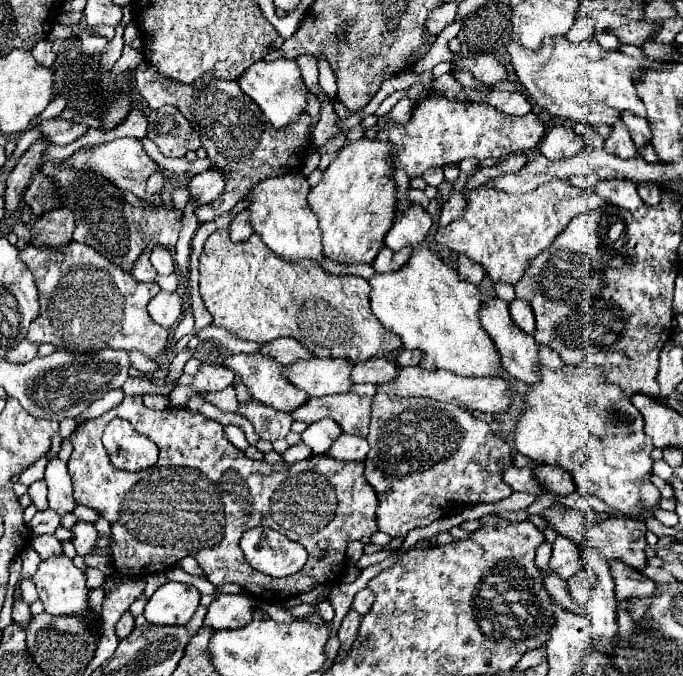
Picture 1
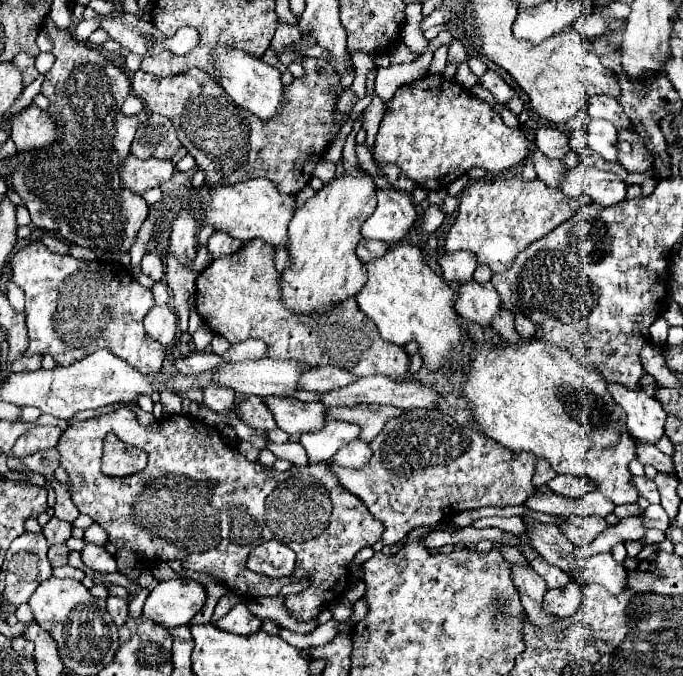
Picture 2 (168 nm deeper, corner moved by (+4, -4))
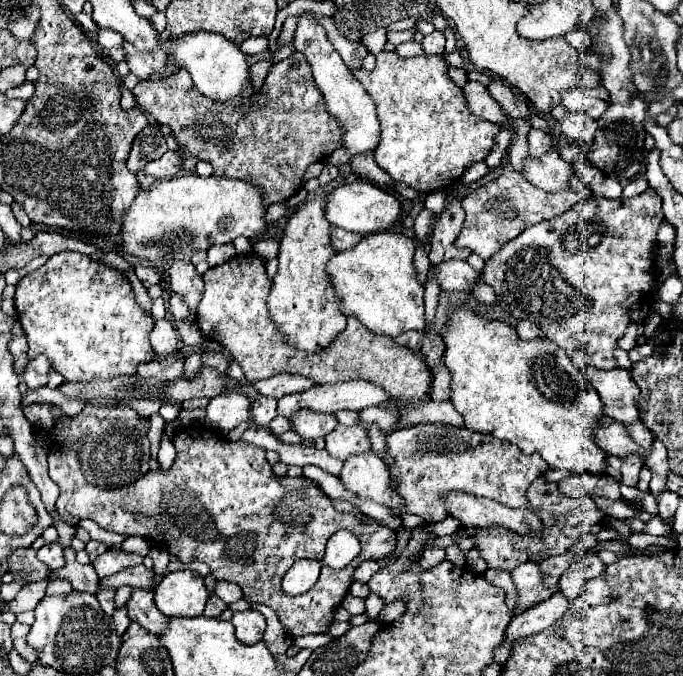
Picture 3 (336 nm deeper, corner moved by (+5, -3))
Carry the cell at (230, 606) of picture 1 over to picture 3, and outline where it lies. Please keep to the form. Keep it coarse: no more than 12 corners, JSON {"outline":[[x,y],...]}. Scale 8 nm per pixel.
{"outline":[[254,610],[236,612],[232,624],[236,640],[256,644],[262,640],[266,620]]}

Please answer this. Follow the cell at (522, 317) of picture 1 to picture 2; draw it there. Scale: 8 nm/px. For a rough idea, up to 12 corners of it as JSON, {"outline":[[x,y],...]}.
{"outline":[[515,315],[515,329],[525,339],[535,335],[535,325],[525,315]]}

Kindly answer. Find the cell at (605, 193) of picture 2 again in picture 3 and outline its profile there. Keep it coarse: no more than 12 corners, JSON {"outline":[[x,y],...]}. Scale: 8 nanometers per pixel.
{"outline":[[552,148],[526,158],[520,174],[554,192],[568,184],[572,164]]}

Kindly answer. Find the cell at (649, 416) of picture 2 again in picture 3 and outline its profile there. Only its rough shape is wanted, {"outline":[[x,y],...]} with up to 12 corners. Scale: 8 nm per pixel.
{"outline":[[586,368],[604,414],[638,420],[638,386],[622,368]]}

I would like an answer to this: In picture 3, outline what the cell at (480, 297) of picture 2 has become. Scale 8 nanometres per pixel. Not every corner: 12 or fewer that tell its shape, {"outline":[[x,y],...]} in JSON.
{"outline":[[464,260],[434,264],[442,290],[470,292],[480,274]]}

